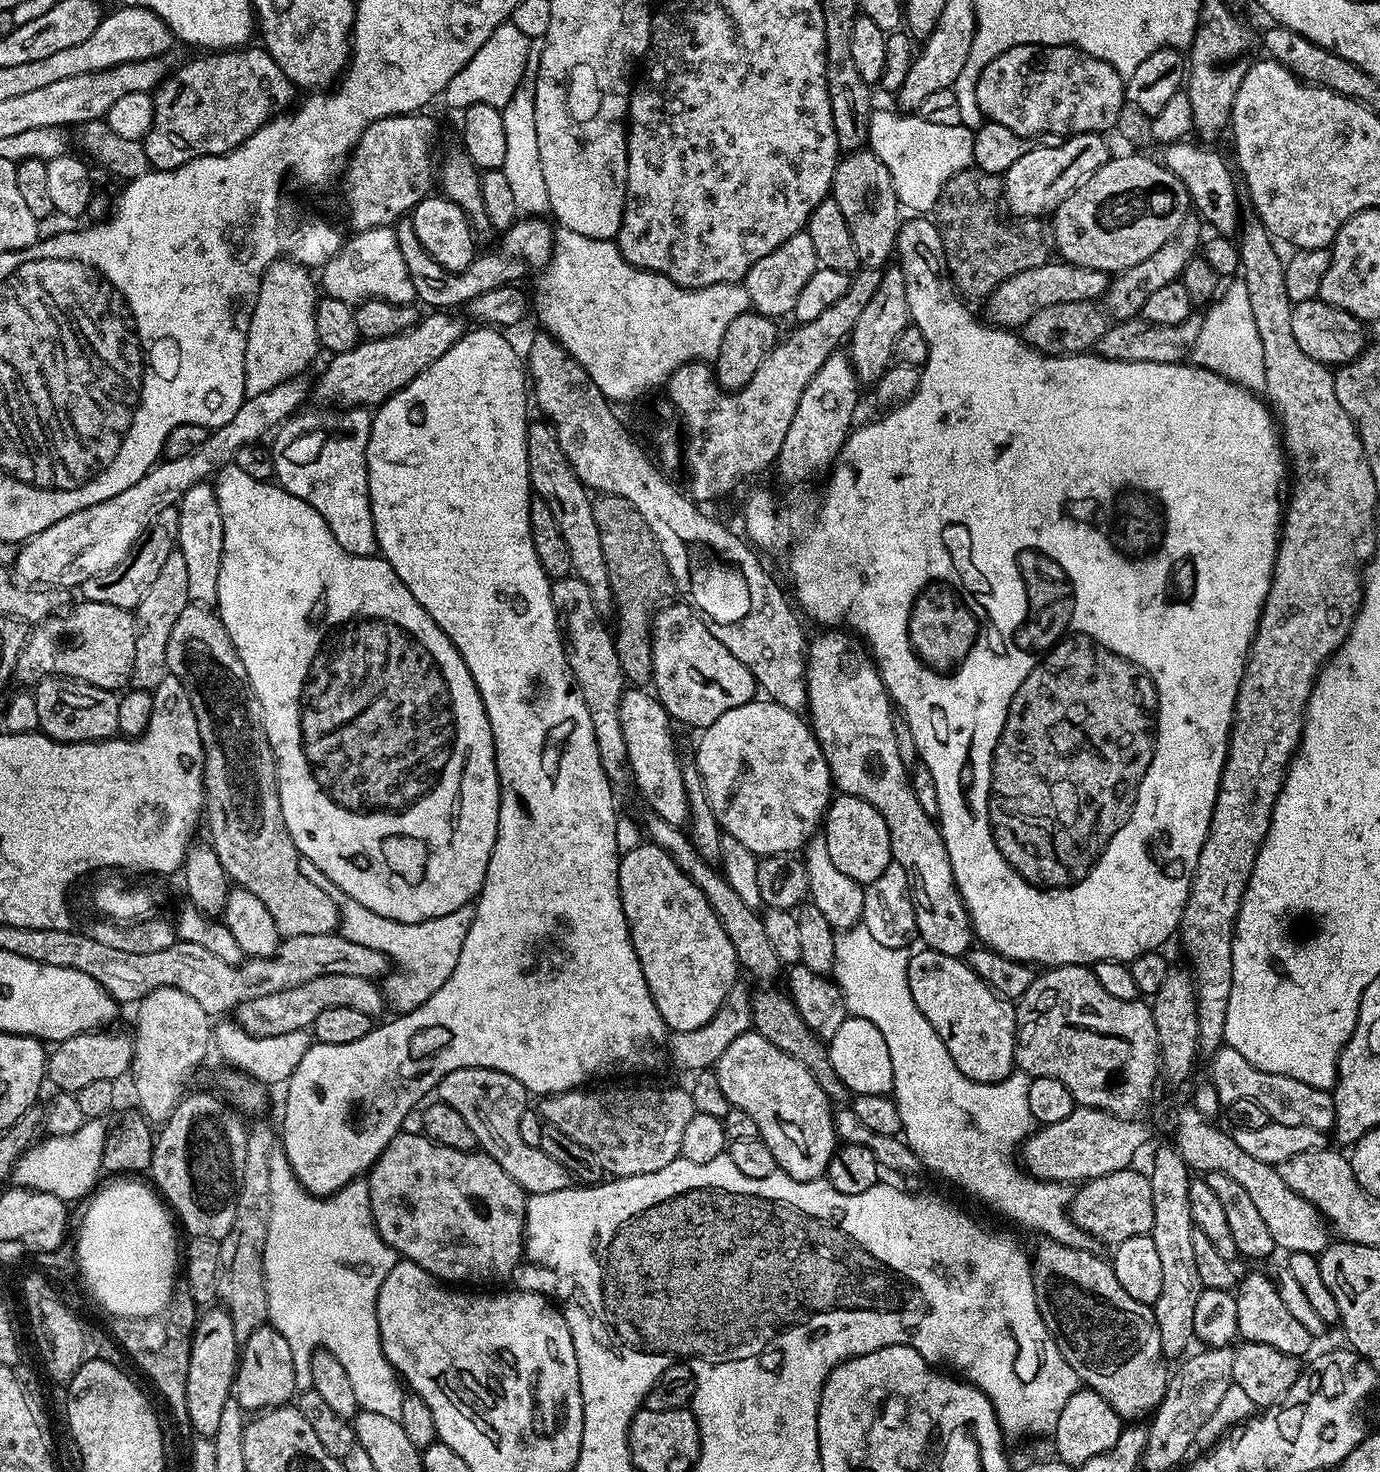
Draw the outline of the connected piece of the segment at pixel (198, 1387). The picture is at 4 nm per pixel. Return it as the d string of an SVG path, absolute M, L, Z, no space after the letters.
M212 1306L199 1313L190 1346L190 1370L186 1374L186 1410L190 1414L191 1431L197 1432L197 1437L211 1438L216 1435L218 1422L222 1422L222 1410L226 1402L232 1399L232 1383L236 1377L236 1365L240 1363L241 1351L241 1341L234 1334L234 1322L230 1322L230 1314L223 1306Z

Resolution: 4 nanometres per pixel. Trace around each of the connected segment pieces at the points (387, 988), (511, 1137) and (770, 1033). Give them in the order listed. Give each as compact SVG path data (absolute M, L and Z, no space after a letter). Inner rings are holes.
M302 858L298 862L298 870L302 870L302 875L309 882L314 882L314 886L330 894L334 906L338 906L339 935L350 942L358 942L358 946L378 950L391 963L393 960L400 967L400 972L389 971L383 977L384 982L382 980L382 991L389 1009L396 1008L392 1010L401 1013L422 1006L422 1002L426 1002L426 998L430 998L430 994L434 994L434 990L438 990L438 986L442 986L450 974L454 974L454 966L458 966L458 954L462 954L462 942L466 942L466 934L470 934L470 926L474 922L476 910L472 904L458 906L458 910L442 914L442 918L430 918L426 922L394 922L390 918L382 918L382 914L374 914L374 910L366 910L362 902L354 902L354 898L334 886L334 882L330 882L330 878L326 878L326 874L314 866L314 862Z
M459 1068L441 1078L436 1086L435 1095L439 1103L454 1106L470 1130L474 1130L476 1143L489 1156L518 1182L518 1186L528 1196L554 1194L554 1190L566 1190L573 1187L572 1176L566 1166L554 1162L550 1154L539 1147L526 1146L522 1134L518 1134L518 1107L530 1099L529 1093L510 1074L490 1070L489 1068Z
M764 986L761 992L752 992L752 1028L755 1035L766 1038L768 1044L774 1045L776 1051L790 1054L792 1060L797 1060L800 1067L805 1068L816 1084L822 1086L825 1097L833 1105L844 1106L849 1103L850 1091L842 1079L835 1073L834 1066L828 1056L829 1045L814 1032L809 1032L806 1022L798 1014L794 1002L783 991L775 992L772 986Z

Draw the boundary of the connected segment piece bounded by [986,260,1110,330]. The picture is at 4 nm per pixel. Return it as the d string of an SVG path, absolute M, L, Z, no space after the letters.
M1050 260L1048 263L1030 270L1022 270L1022 274L1014 274L1006 278L986 297L988 304L987 323L1009 330L1020 330L1038 310L1046 306L1054 306L1054 302L1082 302L1083 300L1099 301L1107 292L1110 283L1109 273L1102 270L1090 270L1065 260Z

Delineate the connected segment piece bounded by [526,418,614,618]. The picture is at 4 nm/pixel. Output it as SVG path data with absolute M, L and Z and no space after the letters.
M536 418L529 423L526 434L526 454L528 455L528 477L532 483L532 491L539 499L550 506L554 513L554 522L558 522L558 530L562 530L562 538L566 538L566 550L570 550L570 562L573 573L590 586L590 594L594 598L594 606L600 611L601 616L608 618L613 615L614 605L612 602L612 591L608 581L606 570L606 557L602 554L602 538L598 538L598 526L594 522L594 510L592 509L593 497L589 489L585 488L583 482L574 474L570 462L566 462L566 454L562 454L562 446L558 446L556 431L551 424L543 418Z

